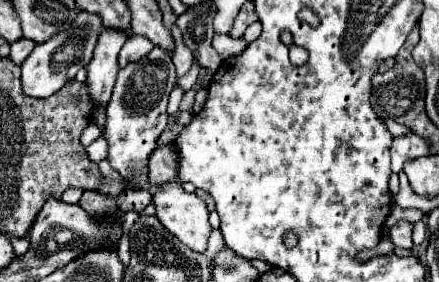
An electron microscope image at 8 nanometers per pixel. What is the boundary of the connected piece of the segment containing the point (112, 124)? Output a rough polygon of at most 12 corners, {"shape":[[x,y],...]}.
{"shape":[[154,48],[118,72],[106,108],[108,162],[148,188],[148,158],[176,84]]}

